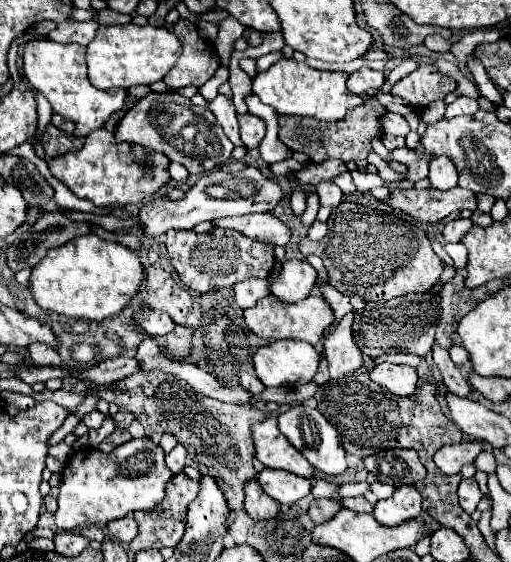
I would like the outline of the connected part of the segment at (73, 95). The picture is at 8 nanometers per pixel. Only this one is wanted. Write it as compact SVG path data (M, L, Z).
M30 41L24 45L24 73L28 83L38 89L48 103L52 105L52 111L62 115L64 119L72 121L76 125L74 135L84 139L94 129L102 129L106 121L126 109L128 91L126 89L96 89L90 85L86 77L86 49L82 45L62 45L56 41Z

